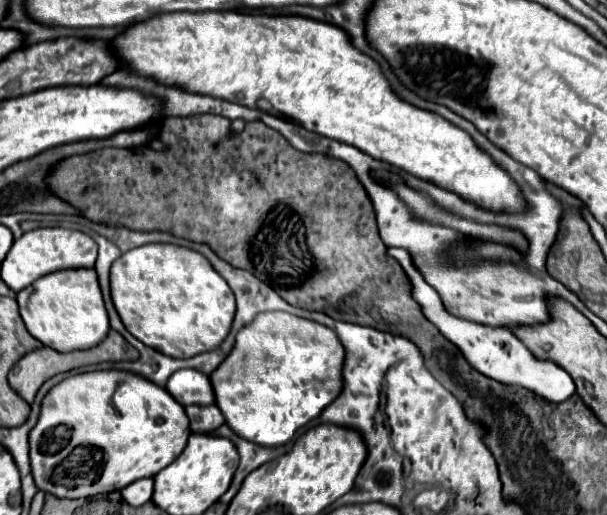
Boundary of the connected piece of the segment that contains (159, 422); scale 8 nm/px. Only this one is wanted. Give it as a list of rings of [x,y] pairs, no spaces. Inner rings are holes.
[[[88,371],[66,377],[48,391],[36,427],[30,431],[30,461],[38,489],[64,499],[92,497],[124,489],[126,485],[154,477],[170,465],[190,437],[184,407],[164,389],[132,371]]]

